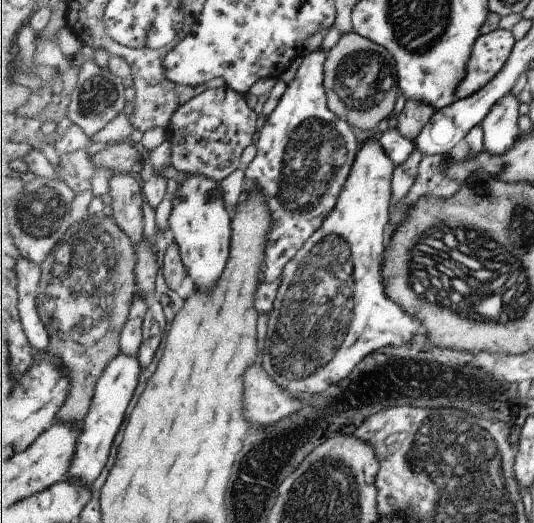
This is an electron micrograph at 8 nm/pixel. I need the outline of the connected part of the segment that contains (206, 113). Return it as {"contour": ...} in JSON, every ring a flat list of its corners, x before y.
{"contour":[[224,87,216,90,207,90,196,95,190,102,174,111,168,123,167,140,172,142,172,165,177,171,184,174,203,174,206,178,222,182,227,176,234,174,242,166,242,156,247,147,255,141,259,117,249,105,246,97,233,88]]}

